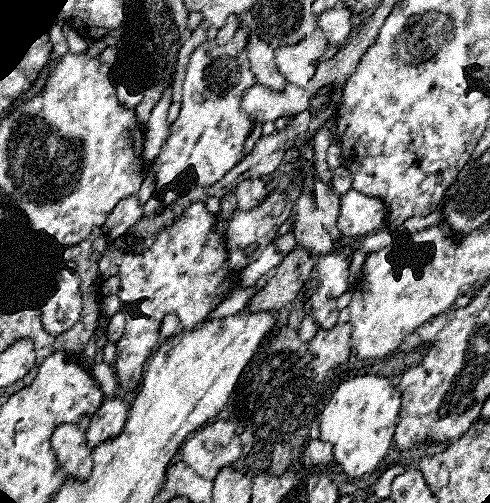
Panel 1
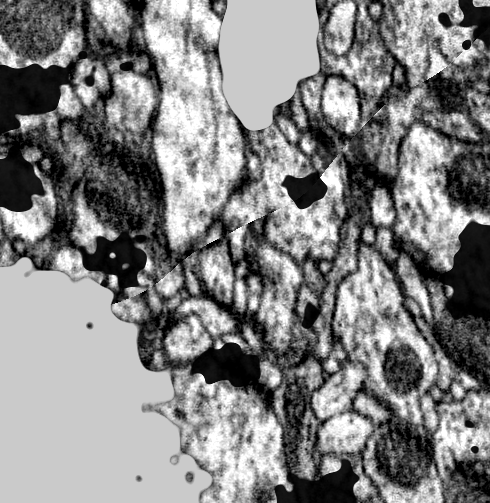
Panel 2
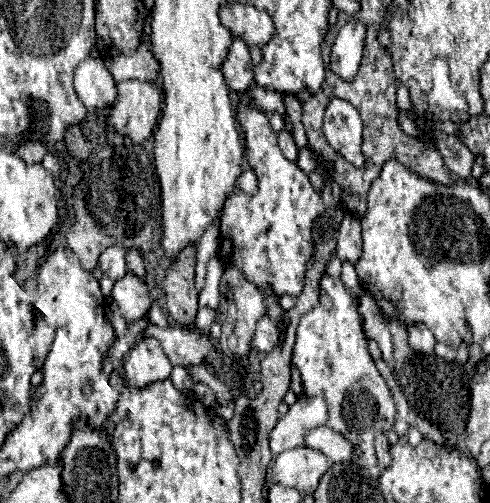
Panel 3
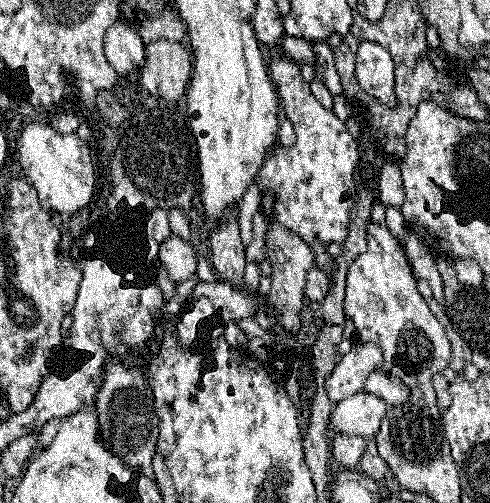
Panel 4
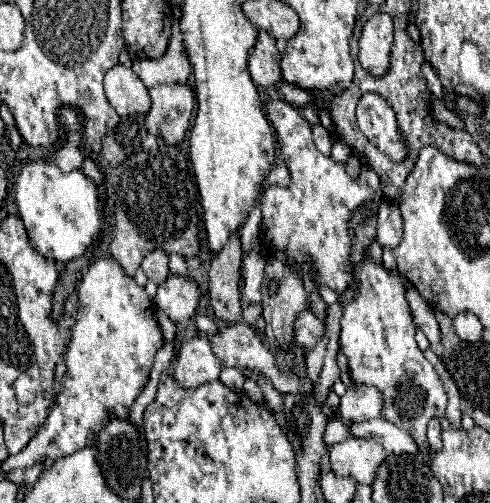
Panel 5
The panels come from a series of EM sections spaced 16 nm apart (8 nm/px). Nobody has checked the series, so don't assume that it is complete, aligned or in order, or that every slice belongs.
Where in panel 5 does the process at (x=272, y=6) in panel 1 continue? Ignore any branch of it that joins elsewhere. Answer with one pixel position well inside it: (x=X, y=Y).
(x=404, y=488)

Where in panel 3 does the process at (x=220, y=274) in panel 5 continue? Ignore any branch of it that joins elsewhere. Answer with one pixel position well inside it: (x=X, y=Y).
(x=181, y=295)

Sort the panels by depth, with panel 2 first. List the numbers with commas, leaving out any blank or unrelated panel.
2, 4, 3, 1, 5

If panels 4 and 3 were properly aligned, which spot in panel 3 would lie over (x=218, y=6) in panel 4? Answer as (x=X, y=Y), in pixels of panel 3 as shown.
(x=191, y=50)

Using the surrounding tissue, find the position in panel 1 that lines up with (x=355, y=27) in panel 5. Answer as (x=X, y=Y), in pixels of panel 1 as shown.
(x=17, y=389)

